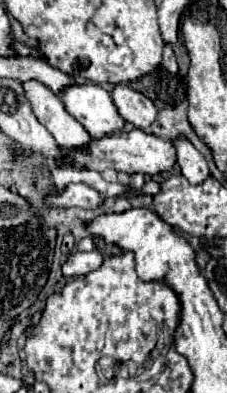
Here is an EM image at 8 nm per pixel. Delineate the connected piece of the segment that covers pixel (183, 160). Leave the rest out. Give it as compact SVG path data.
M178 136L174 140L174 146L176 146L176 162L178 162L182 174L188 178L188 182L190 184L204 182L210 174L204 156L184 136Z

